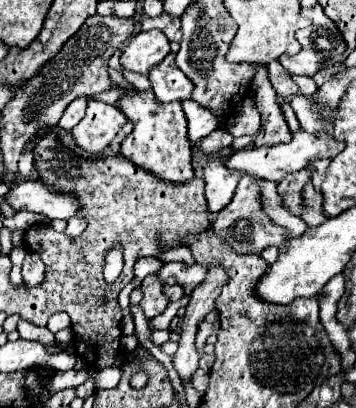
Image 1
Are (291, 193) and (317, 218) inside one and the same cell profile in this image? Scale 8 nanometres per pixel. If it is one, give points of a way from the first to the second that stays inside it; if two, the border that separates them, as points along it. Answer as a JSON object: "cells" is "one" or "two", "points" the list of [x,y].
{"cells":"two","points":[[300,216],[301,212],[303,211],[303,197],[301,192],[310,181]]}

